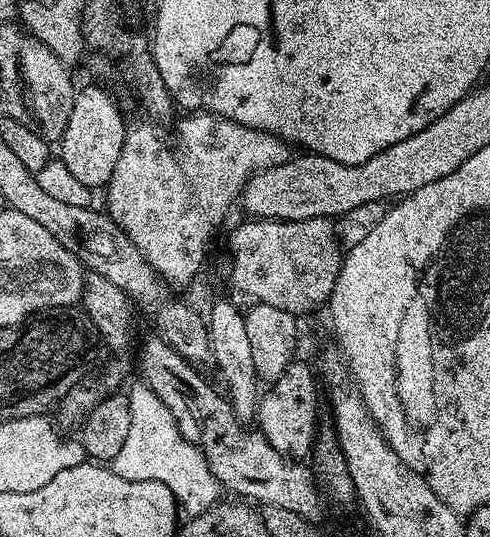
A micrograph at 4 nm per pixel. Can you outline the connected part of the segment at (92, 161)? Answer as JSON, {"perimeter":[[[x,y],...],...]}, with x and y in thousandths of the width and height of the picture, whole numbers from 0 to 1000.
{"perimeter":[[[176,160],[151,179],[147,216],[122,259],[127,285],[122,296],[147,320],[155,335],[186,350],[214,348],[224,337],[229,320],[237,320],[237,298],[253,276],[261,229],[241,207],[241,190],[208,160]]]}

